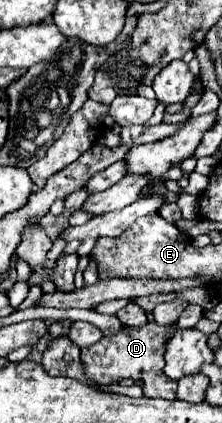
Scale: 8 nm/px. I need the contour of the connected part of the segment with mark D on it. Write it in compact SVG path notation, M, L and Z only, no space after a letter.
M150 319L144 327L122 327L116 335L102 337L98 343L84 347L82 359L86 365L88 377L96 379L102 385L118 383L120 379L126 379L126 377L130 377L134 381L142 379L144 397L160 397L160 399L174 401L176 399L176 383L162 373L164 341L166 341L166 335L170 335L174 329L176 329L176 323L164 327L164 325L158 325L154 319Z

